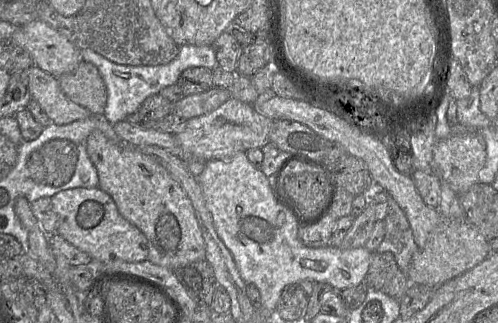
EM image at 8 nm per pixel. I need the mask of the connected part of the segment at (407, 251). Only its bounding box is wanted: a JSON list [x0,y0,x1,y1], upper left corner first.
[377,195,418,274]

